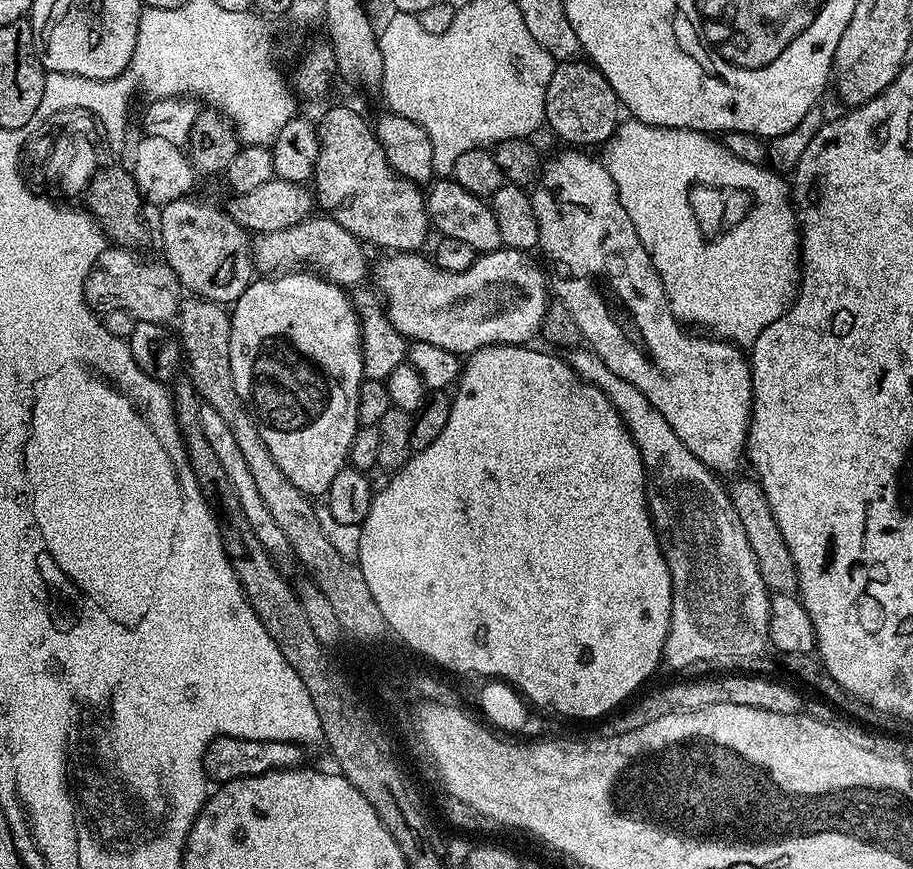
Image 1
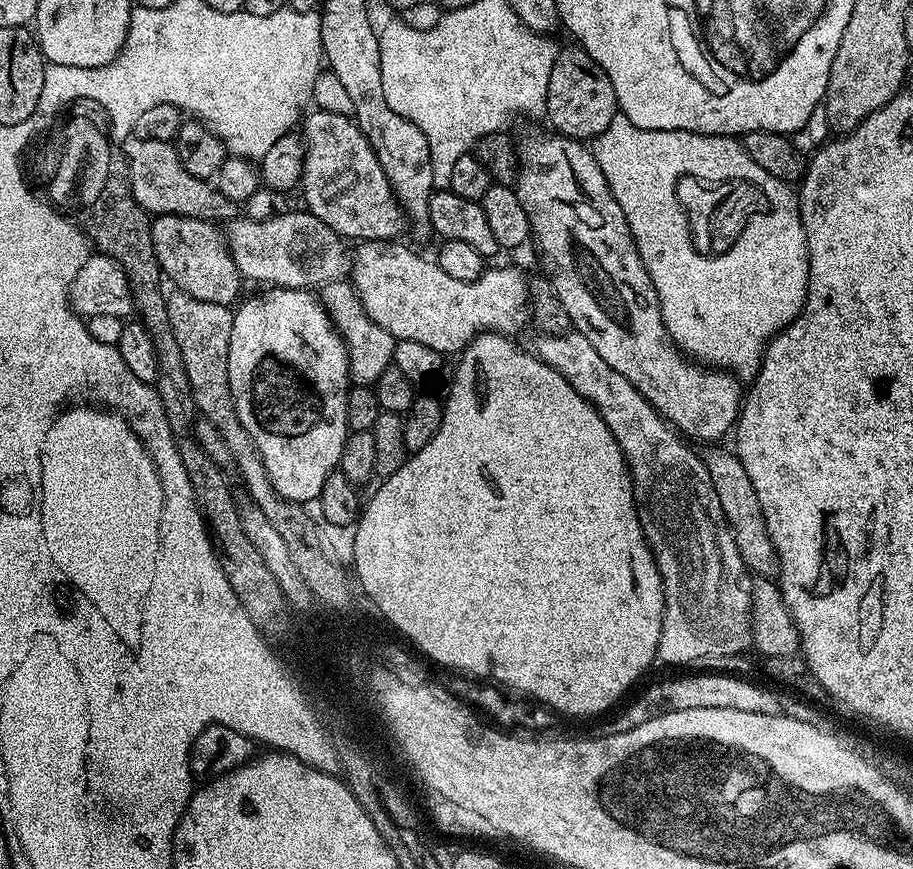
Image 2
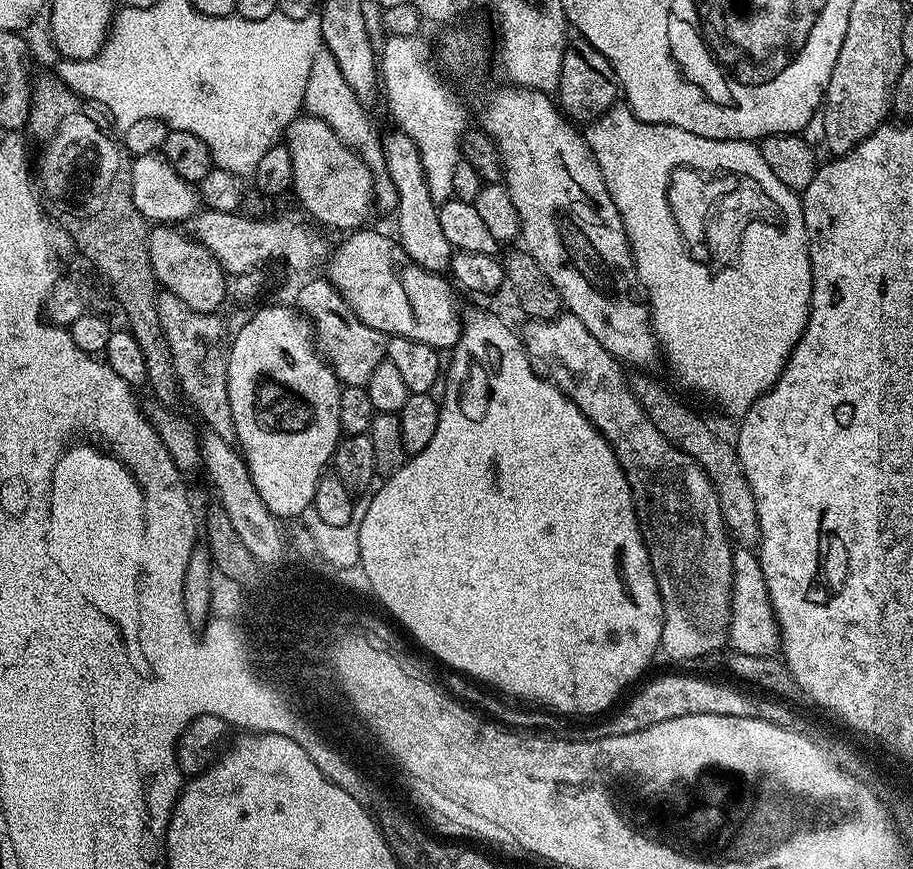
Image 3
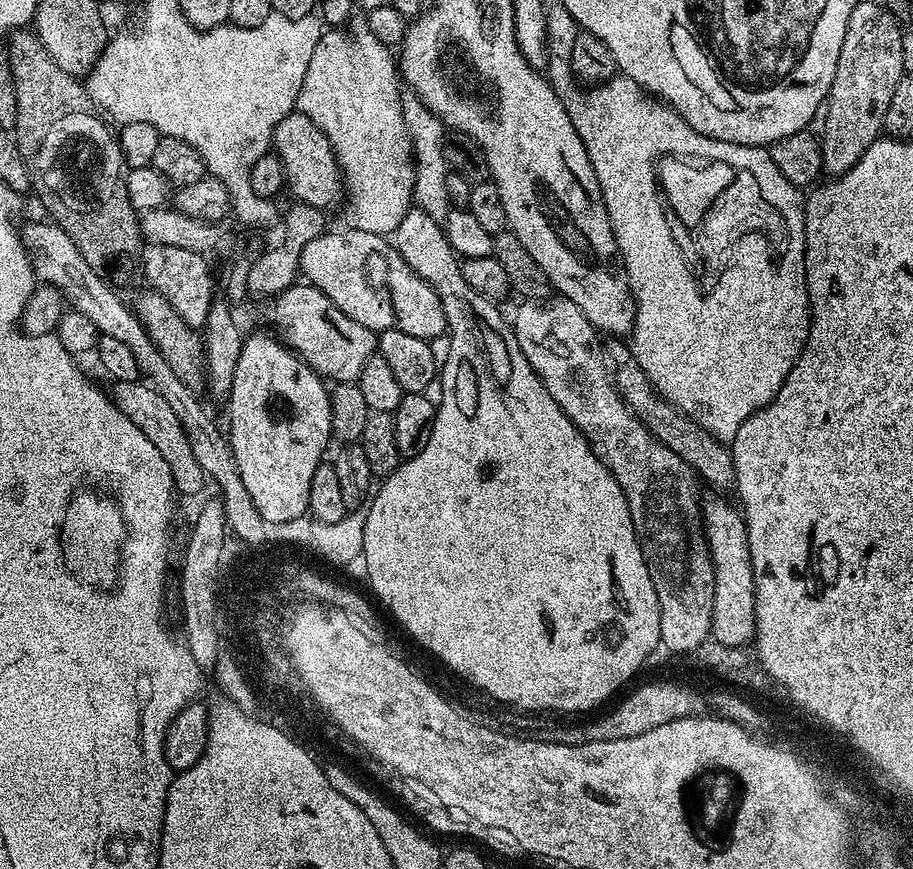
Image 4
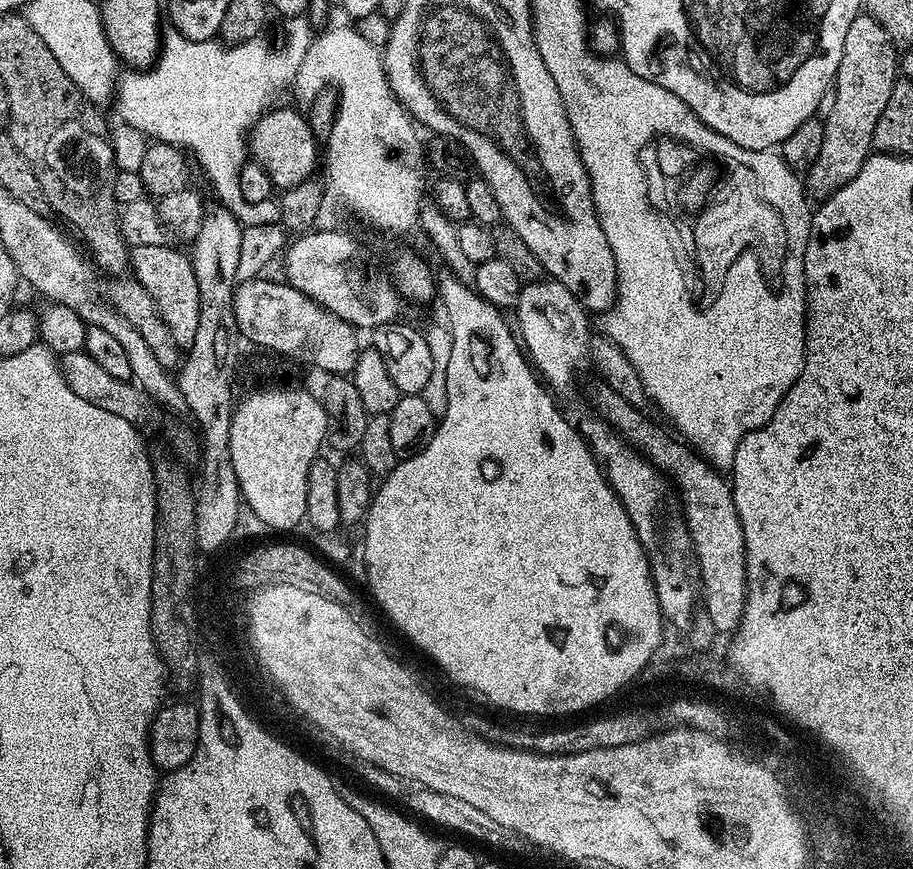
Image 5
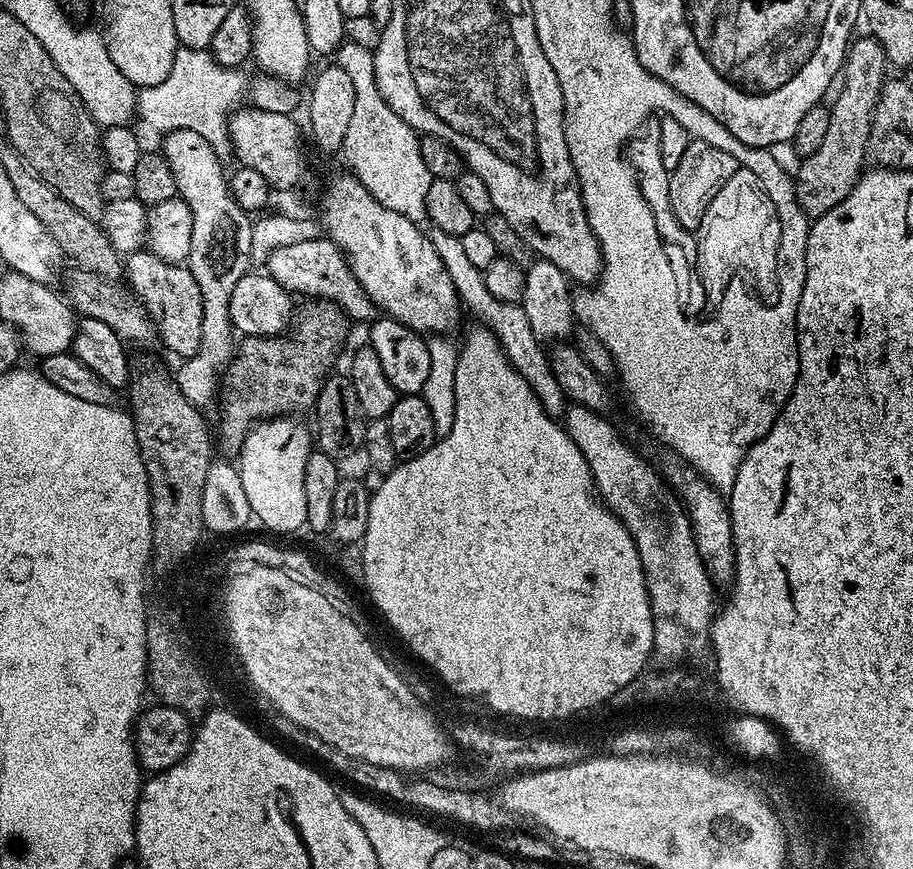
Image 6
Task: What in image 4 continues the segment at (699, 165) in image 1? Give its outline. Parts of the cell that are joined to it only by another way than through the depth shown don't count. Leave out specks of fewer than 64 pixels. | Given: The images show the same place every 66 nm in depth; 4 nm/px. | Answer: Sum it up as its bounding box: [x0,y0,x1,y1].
[546,3,810,442]

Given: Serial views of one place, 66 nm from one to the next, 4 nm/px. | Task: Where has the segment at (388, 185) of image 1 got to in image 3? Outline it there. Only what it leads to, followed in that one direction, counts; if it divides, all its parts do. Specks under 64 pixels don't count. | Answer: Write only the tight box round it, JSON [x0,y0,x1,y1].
[282,114,374,234]

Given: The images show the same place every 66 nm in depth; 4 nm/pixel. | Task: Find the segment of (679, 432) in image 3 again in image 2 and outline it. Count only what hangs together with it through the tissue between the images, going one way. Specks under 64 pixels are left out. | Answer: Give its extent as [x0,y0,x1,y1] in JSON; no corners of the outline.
[702,446,780,577]

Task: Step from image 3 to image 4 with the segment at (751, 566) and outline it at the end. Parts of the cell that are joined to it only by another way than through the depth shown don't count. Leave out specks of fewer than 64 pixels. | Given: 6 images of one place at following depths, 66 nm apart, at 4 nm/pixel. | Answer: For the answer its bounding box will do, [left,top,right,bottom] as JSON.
[702,498,756,648]

